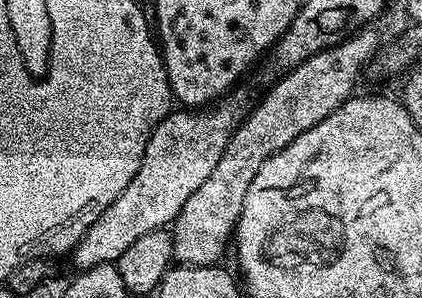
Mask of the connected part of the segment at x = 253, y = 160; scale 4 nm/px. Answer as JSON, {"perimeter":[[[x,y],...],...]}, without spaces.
{"perimeter":[[[364,27],[352,33],[344,41],[338,41],[320,53],[313,53],[300,65],[288,69],[283,78],[260,99],[235,128],[235,134],[221,155],[221,163],[213,167],[209,179],[185,199],[185,207],[176,215],[173,222],[174,260],[180,265],[219,265],[223,252],[228,252],[229,242],[239,222],[245,194],[249,183],[253,183],[257,171],[274,153],[289,147],[297,135],[309,131],[321,119],[325,119],[337,107],[347,102],[356,92],[355,80],[376,51],[381,47],[379,33],[375,27]]]}

